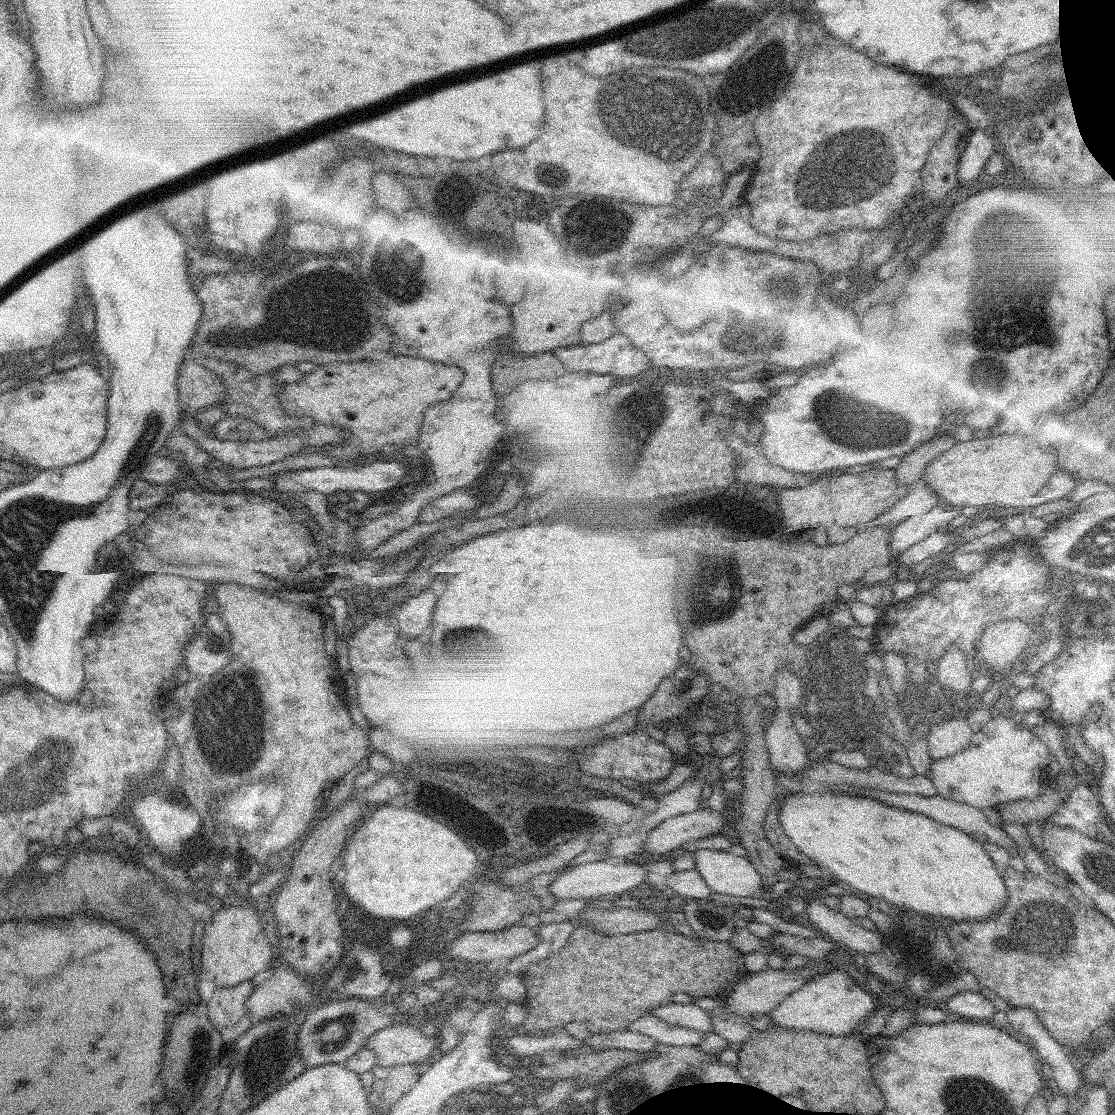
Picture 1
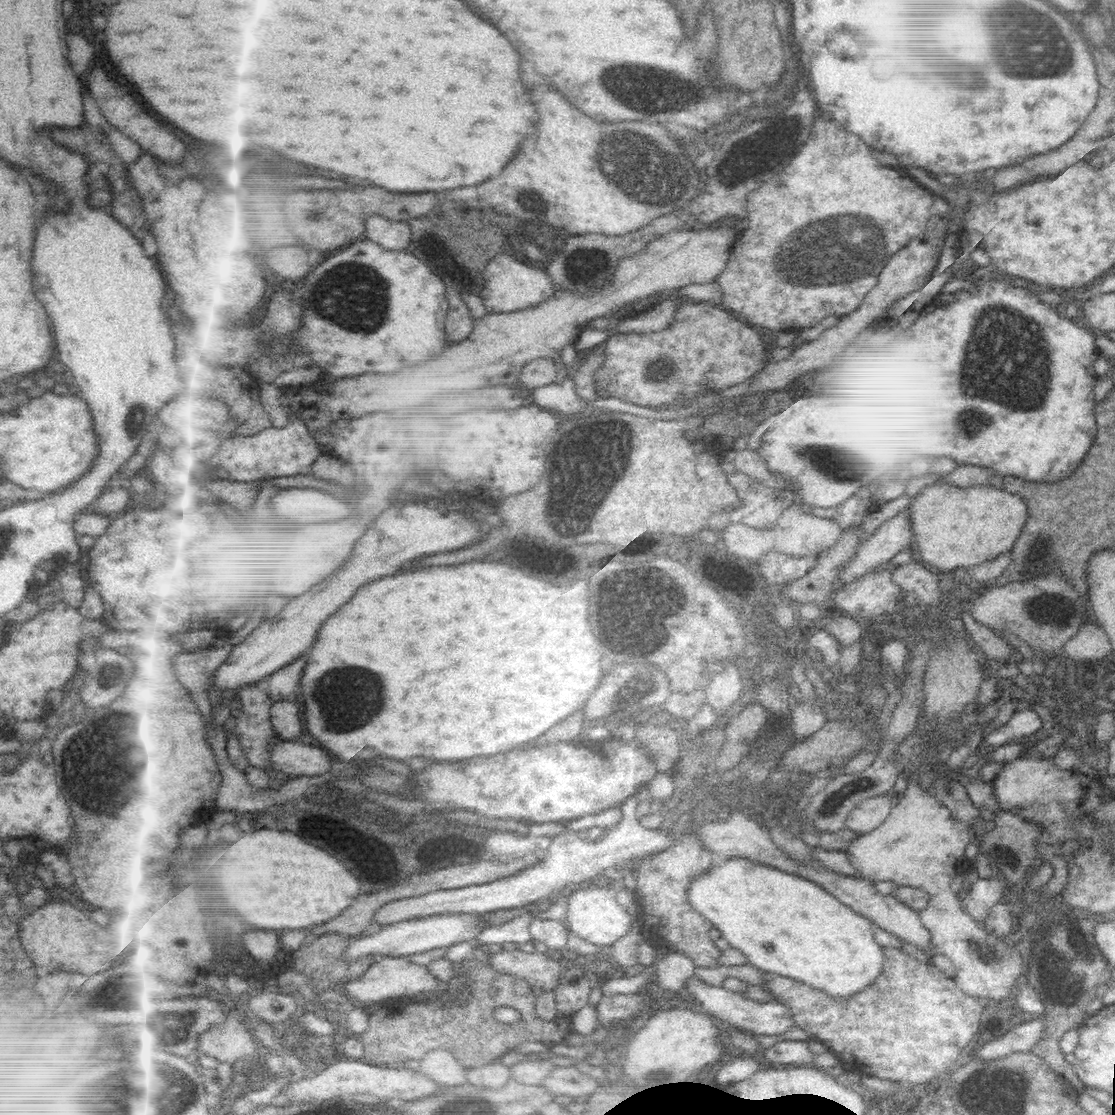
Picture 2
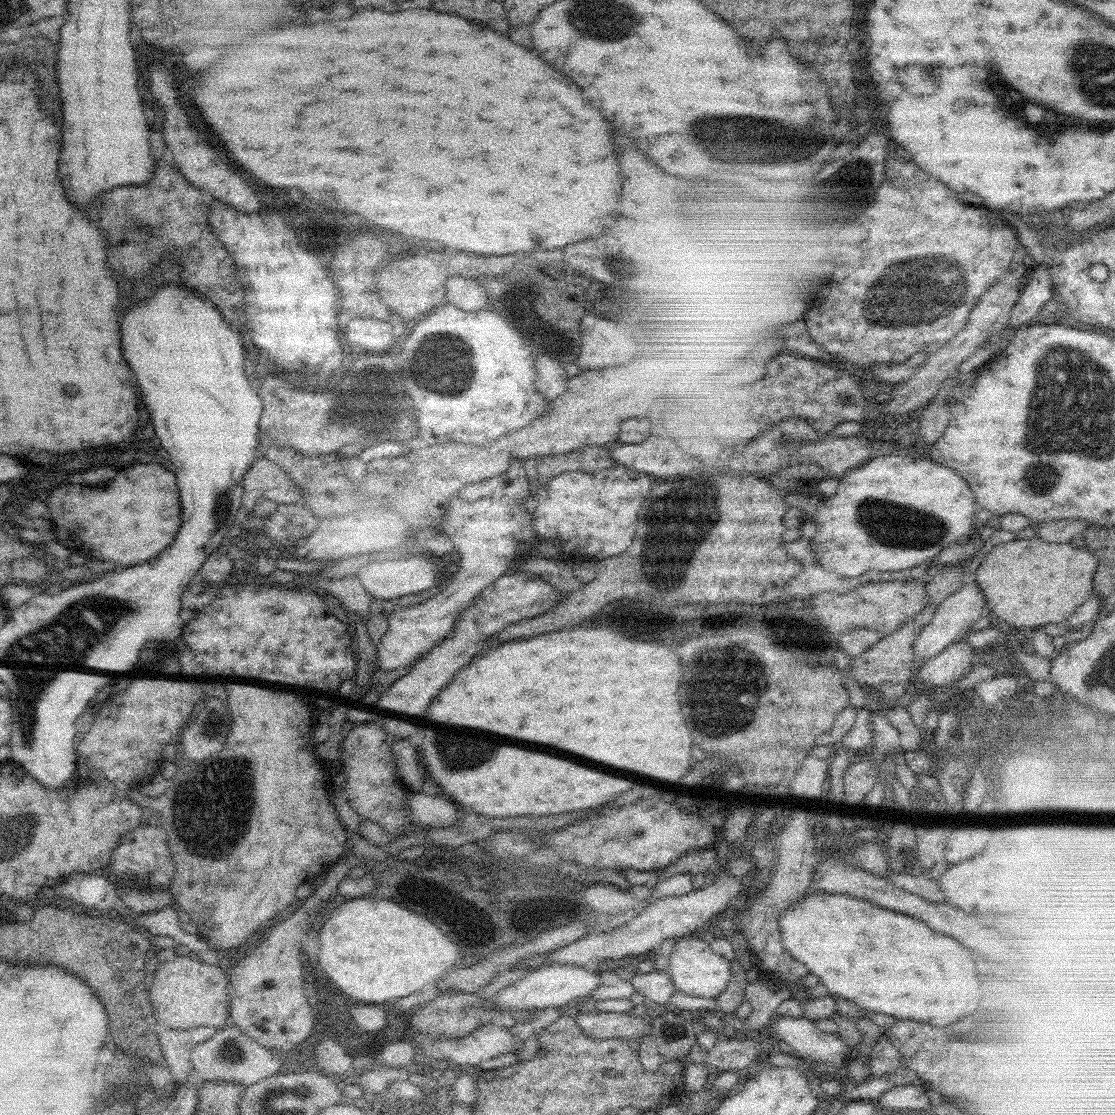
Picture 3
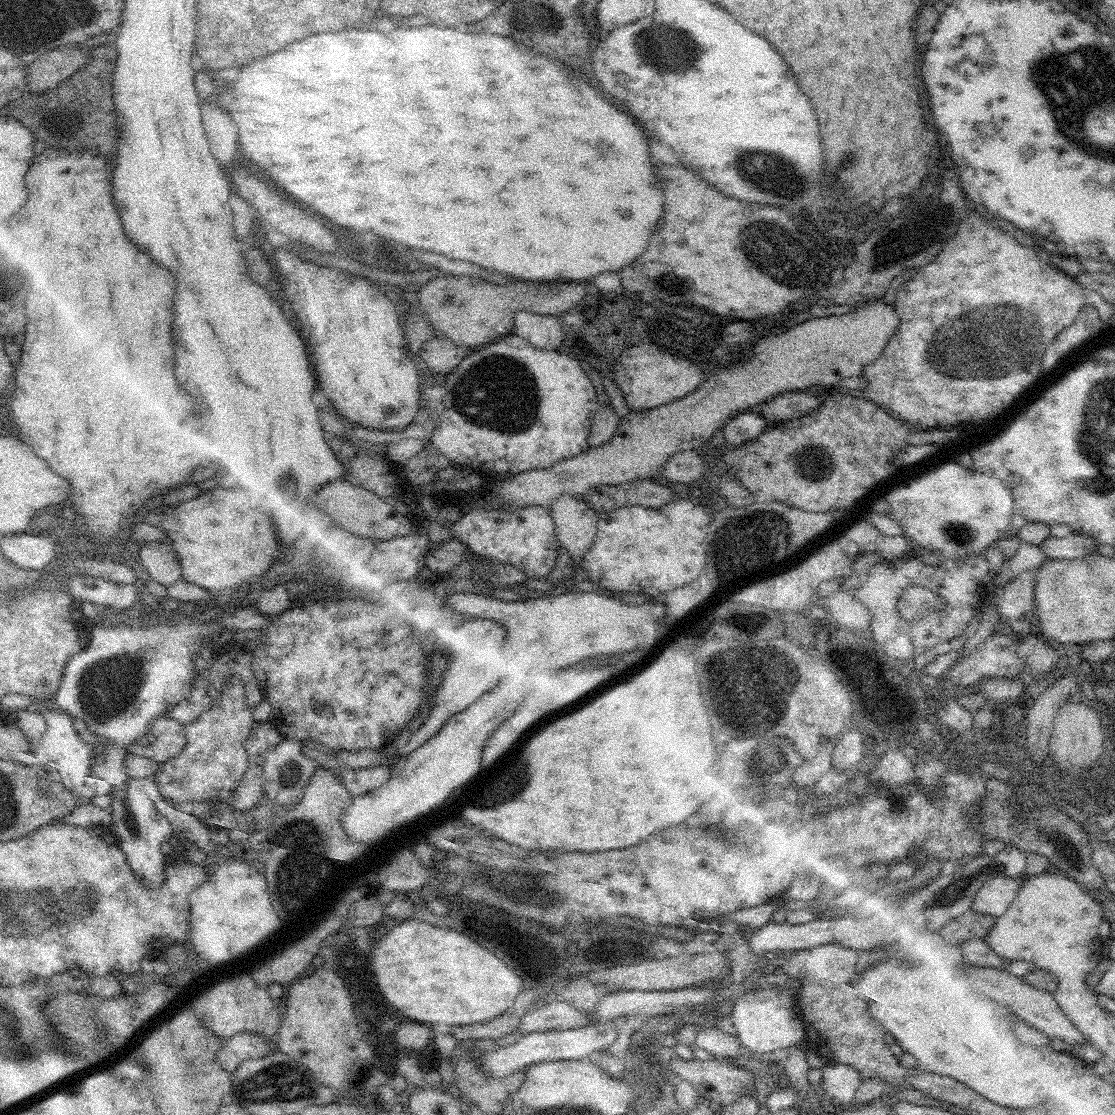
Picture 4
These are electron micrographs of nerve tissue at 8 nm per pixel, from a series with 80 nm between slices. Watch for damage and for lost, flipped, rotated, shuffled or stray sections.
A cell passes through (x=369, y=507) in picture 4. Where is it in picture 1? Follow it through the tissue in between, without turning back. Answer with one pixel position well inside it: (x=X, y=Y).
(x=199, y=388)

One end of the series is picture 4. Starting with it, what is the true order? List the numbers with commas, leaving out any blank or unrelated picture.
4, 2, 3, 1

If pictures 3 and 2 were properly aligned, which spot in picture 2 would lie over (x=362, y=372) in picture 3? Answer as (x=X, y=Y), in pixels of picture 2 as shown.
(x=275, y=299)

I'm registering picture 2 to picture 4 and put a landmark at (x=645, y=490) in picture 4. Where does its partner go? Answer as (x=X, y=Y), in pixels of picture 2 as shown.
(x=491, y=395)

